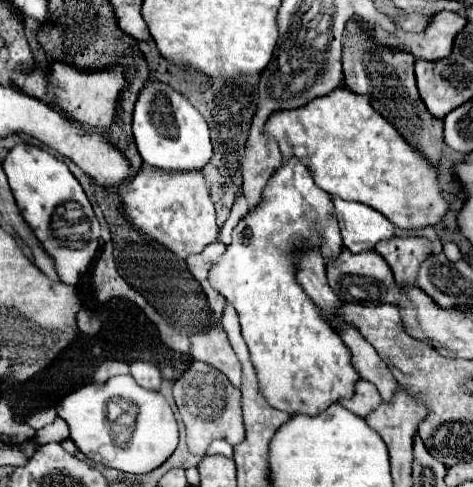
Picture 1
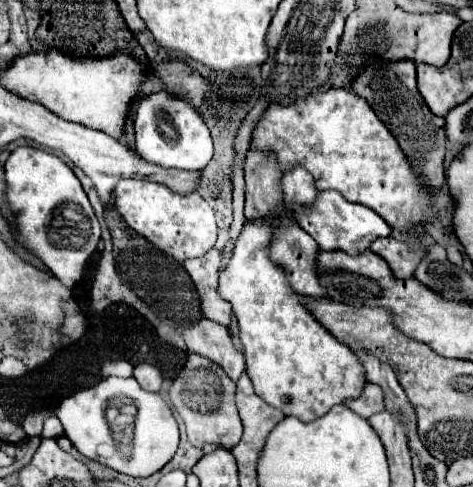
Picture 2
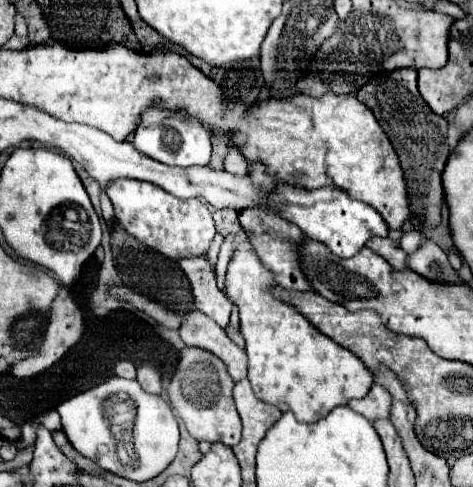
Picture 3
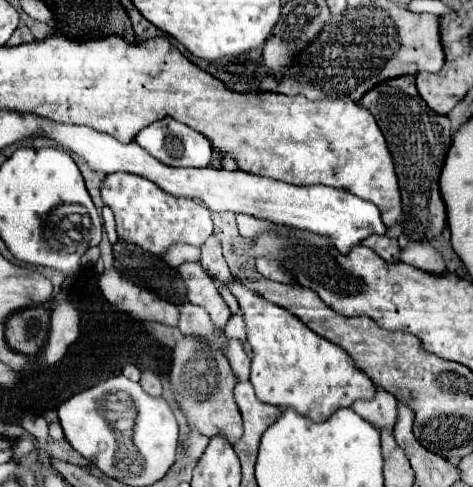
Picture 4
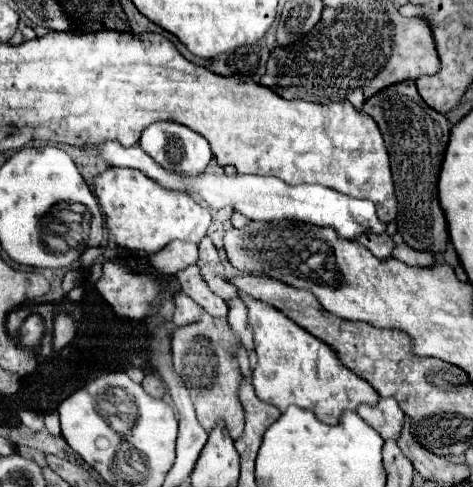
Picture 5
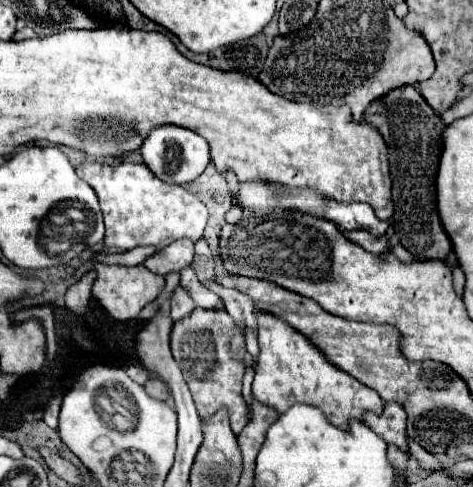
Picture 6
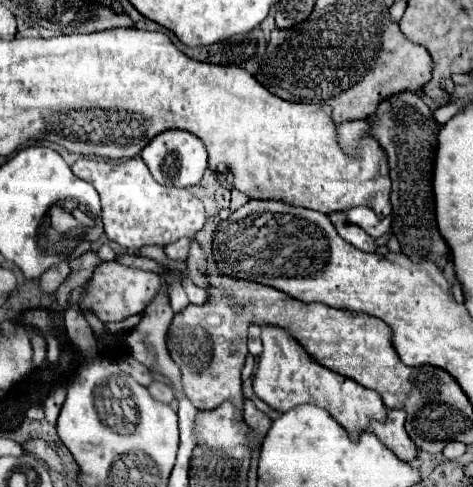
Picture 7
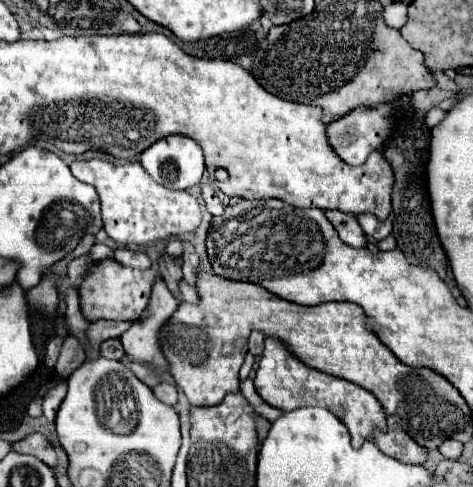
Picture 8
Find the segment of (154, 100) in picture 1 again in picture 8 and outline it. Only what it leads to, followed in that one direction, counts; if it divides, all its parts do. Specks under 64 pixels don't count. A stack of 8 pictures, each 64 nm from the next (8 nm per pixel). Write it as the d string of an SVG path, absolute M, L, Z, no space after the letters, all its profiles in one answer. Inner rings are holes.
M168 136L152 144L148 150L140 154L140 162L144 170L162 186L172 190L186 190L190 186L200 184L204 174L204 154L198 148L198 144L186 136Z

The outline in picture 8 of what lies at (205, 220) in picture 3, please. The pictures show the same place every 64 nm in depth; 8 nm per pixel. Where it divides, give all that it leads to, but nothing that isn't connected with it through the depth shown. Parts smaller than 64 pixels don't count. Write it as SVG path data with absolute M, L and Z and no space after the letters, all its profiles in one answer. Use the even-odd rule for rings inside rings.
M92 158L92 160L76 160L70 164L72 174L84 182L96 188L100 202L102 202L102 224L104 230L108 232L108 236L112 240L116 240L120 246L142 246L146 242L156 242L156 240L164 240L168 236L180 236L186 232L194 232L200 222L202 222L202 210L200 204L194 196L190 196L184 190L170 190L160 186L158 182L154 182L148 172L142 168L142 164L138 162L128 162L128 164L112 164L108 160L100 160L100 158Z

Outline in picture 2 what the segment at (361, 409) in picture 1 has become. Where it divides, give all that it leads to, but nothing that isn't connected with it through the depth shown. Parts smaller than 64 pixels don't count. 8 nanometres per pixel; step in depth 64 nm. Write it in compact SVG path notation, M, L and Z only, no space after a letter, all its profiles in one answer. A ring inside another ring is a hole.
M366 384L362 396L358 400L346 400L344 402L350 410L360 414L362 418L370 418L372 414L378 414L384 410L384 394L382 388L376 384Z

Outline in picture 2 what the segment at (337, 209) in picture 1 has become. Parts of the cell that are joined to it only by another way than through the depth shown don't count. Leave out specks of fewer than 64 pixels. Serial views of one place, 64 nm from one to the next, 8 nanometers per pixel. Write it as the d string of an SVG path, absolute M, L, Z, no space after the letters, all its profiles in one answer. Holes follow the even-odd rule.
M336 190L318 192L314 204L294 206L294 212L296 212L296 220L298 220L300 228L304 228L318 242L318 246L322 250L342 250L350 256L358 256L360 252L364 252L370 246L370 242L374 238L390 236L390 226L372 208L368 208L364 204L348 202Z

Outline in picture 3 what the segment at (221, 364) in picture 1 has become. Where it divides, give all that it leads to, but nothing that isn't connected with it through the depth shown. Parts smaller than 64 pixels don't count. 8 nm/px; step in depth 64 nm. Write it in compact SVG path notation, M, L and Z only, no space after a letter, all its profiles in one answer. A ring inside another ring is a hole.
M196 308L186 312L180 326L180 336L186 346L198 346L198 348L210 350L220 360L224 360L232 378L246 378L246 372L248 372L246 350L238 348L228 338L226 330L216 326L216 322L210 320L204 312Z

